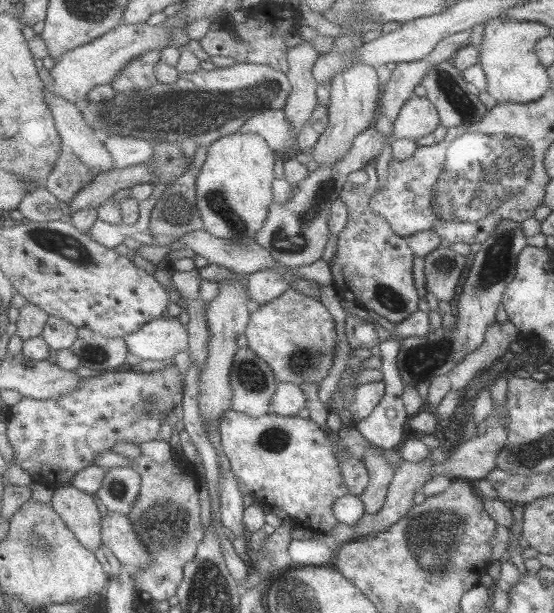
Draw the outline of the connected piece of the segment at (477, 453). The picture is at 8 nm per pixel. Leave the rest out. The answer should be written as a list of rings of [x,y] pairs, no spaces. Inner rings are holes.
[[[493,407],[492,414],[485,419],[479,437],[462,441],[443,463],[435,463],[430,479],[437,474],[449,474],[474,483],[480,479],[486,479],[488,473],[496,467],[496,459],[499,452],[505,447],[508,438],[508,432],[502,426],[501,420],[498,419],[501,415]]]

